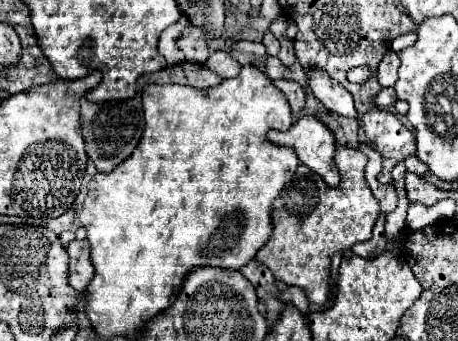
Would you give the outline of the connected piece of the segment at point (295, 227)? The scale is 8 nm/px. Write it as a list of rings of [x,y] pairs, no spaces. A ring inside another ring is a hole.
[[[336,150],[336,166],[340,170],[342,182],[338,188],[330,188],[316,172],[312,172],[308,166],[300,164],[294,178],[284,186],[280,196],[272,204],[272,218],[274,218],[274,234],[270,240],[256,252],[256,260],[266,264],[276,280],[282,280],[288,286],[300,286],[306,290],[310,302],[326,304],[328,292],[330,292],[330,256],[334,254],[334,248],[352,248],[358,242],[366,242],[372,238],[372,226],[380,214],[378,200],[374,198],[372,190],[368,188],[364,180],[364,166],[366,156],[360,150]]]

